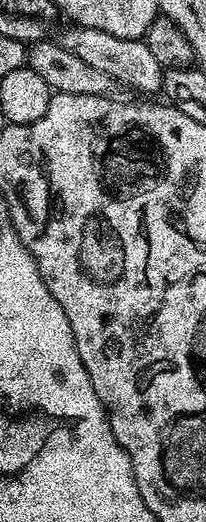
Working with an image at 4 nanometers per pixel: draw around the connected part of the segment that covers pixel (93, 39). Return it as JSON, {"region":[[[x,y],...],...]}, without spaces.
{"region":[[[67,25],[57,41],[61,49],[69,49],[81,61],[86,61],[90,67],[98,69],[100,73],[109,73],[120,88],[128,87],[131,91],[140,91],[140,96],[155,97],[163,89],[164,67],[159,64],[157,57],[149,53],[149,49],[143,39],[126,39],[125,37],[113,37],[113,33],[104,33],[101,29]]]}

